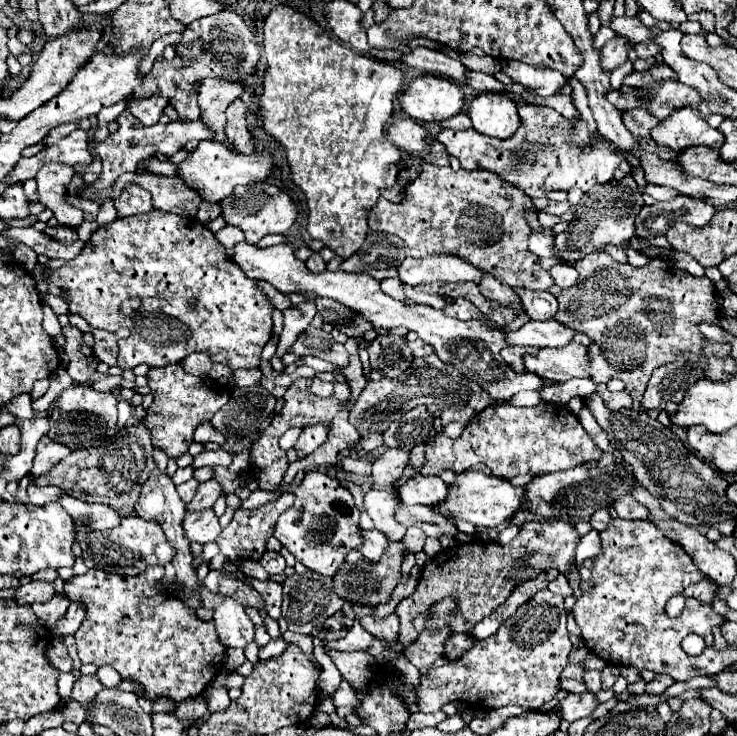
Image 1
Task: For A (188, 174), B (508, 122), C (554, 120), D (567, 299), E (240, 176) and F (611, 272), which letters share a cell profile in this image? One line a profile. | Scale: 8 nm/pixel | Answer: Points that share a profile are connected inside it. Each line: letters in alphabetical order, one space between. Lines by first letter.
A E
B
C
D F

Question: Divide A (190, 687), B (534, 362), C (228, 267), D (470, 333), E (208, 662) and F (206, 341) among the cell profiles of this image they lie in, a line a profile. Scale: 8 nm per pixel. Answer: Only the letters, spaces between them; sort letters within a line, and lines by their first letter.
A E
B
C F
D

